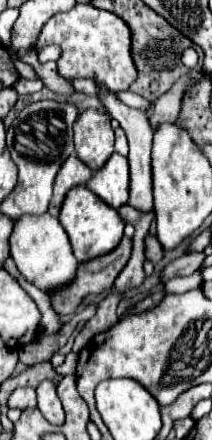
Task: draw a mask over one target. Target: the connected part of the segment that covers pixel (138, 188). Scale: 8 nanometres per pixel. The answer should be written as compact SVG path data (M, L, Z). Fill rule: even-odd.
M100 87L100 101L104 103L104 107L108 109L110 117L116 119L120 123L120 127L126 131L128 143L130 143L130 153L128 153L128 161L130 161L130 201L128 205L142 209L142 211L150 211L152 209L152 157L150 157L150 149L152 149L152 127L148 123L146 111L140 109L132 109L128 105L124 105L122 101L118 101L112 91L108 91L106 87Z

